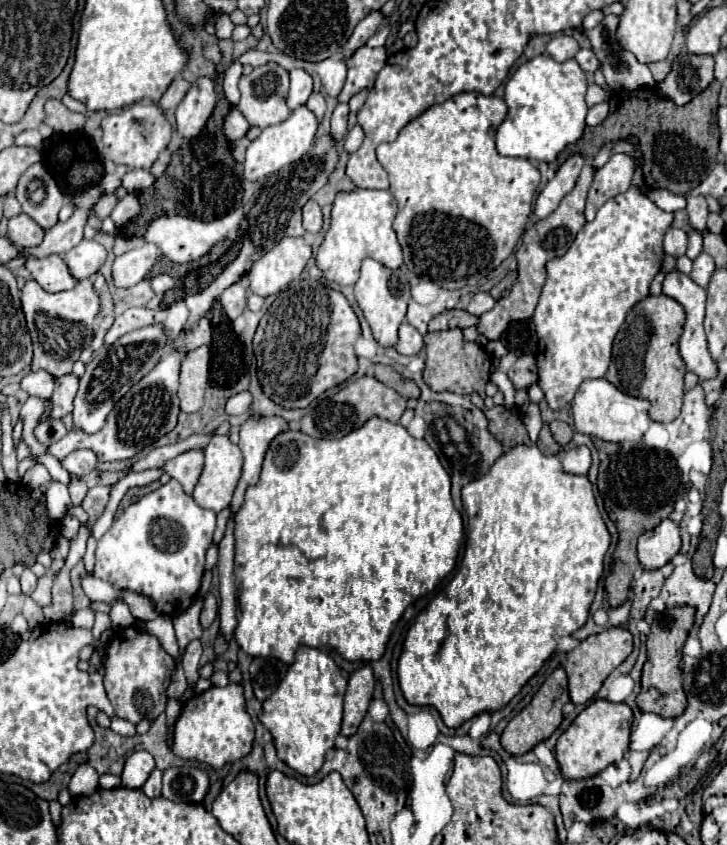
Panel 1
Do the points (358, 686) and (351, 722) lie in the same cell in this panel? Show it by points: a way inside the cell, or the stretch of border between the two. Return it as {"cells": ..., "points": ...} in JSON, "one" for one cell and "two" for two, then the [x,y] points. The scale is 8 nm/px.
{"cells":"one","points":[[353,707]]}

